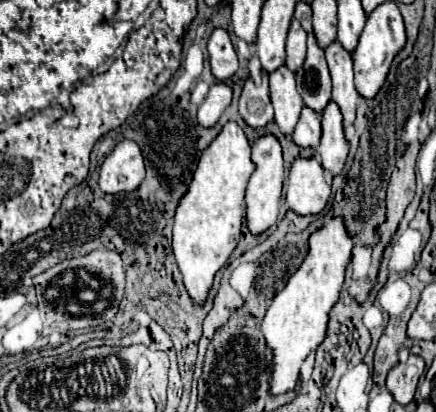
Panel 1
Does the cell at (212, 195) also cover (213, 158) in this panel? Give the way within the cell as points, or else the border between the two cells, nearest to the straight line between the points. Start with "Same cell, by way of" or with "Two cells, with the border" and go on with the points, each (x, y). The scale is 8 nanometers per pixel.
Same cell, by way of (217, 177)

